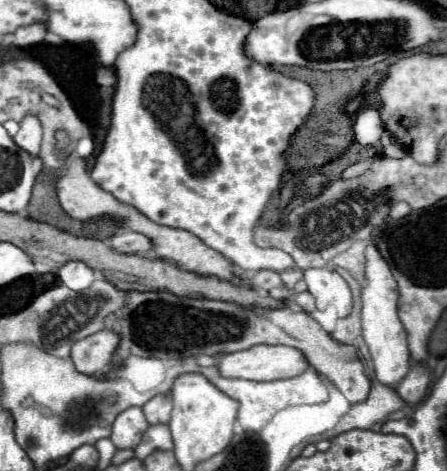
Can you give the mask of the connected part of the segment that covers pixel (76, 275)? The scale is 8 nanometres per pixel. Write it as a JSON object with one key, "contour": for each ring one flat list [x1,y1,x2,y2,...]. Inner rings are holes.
{"contour":[[69,261,61,269,57,269,55,275,73,291,75,291,75,279,85,281,85,289,95,281,95,271,91,267,87,267,85,263,81,263,81,261]]}

